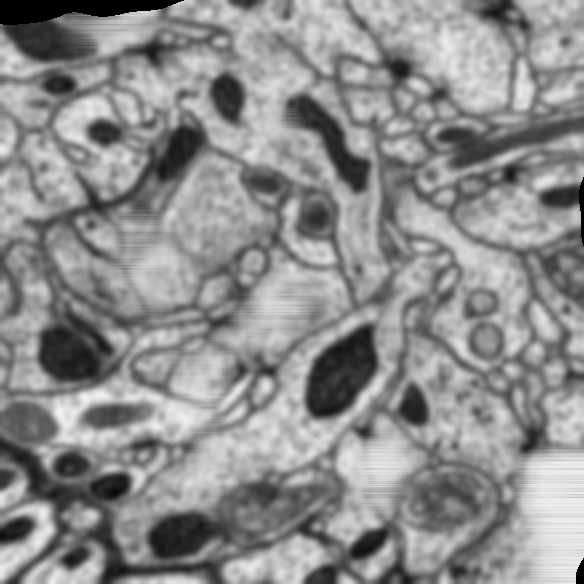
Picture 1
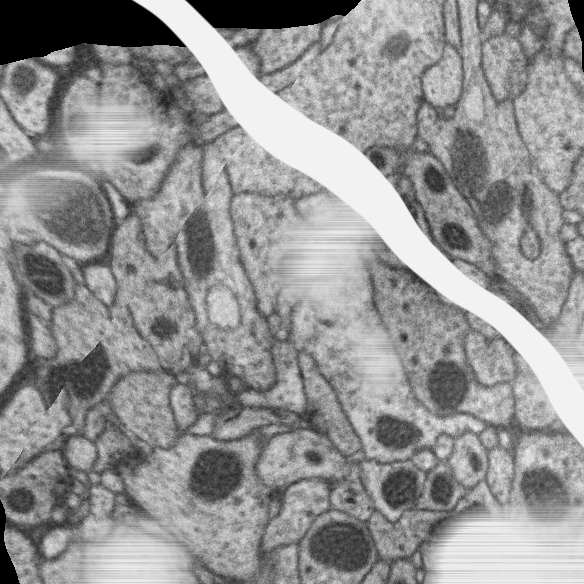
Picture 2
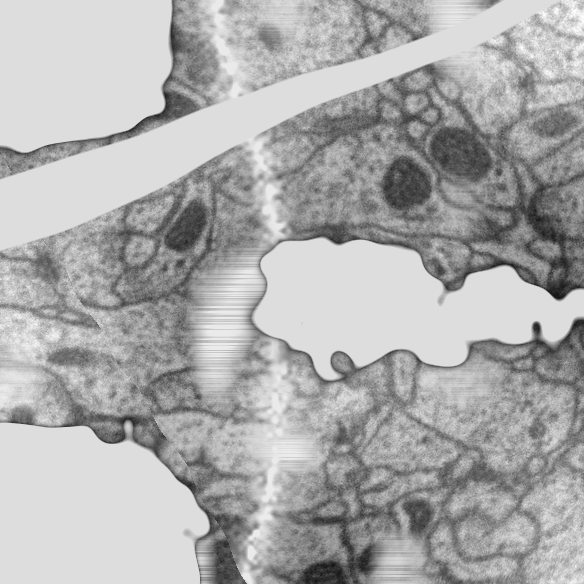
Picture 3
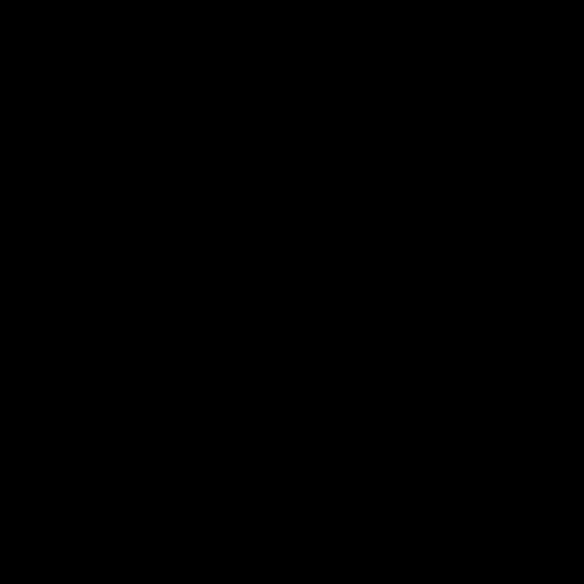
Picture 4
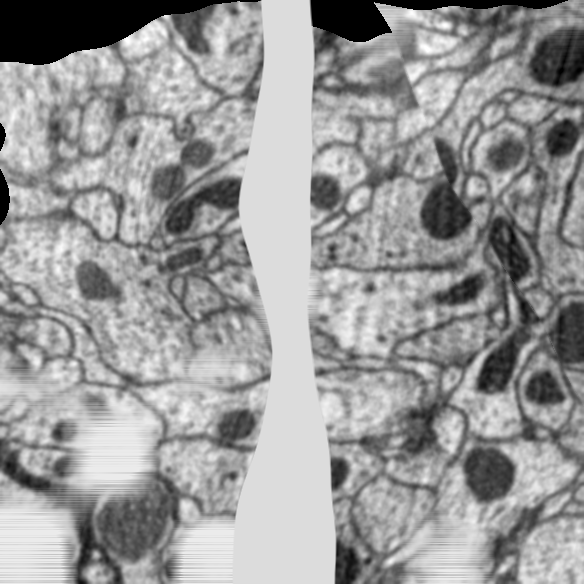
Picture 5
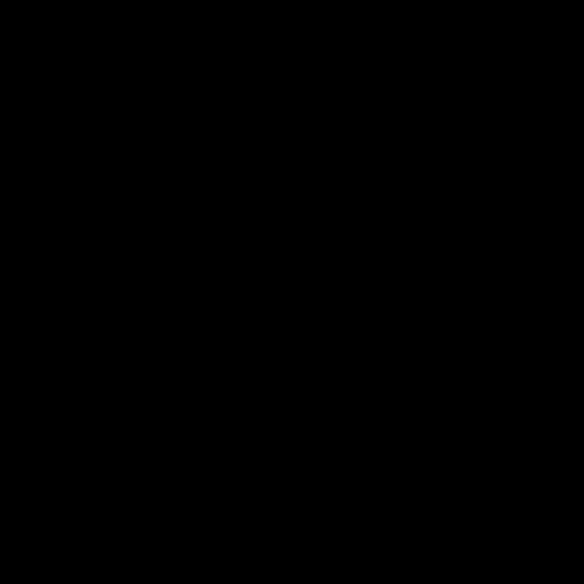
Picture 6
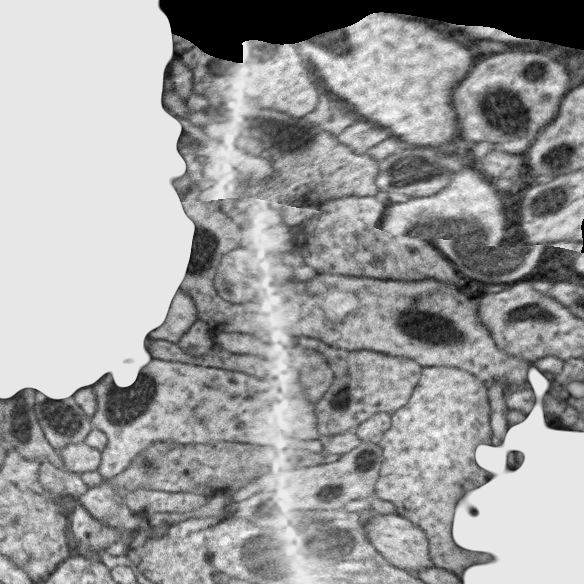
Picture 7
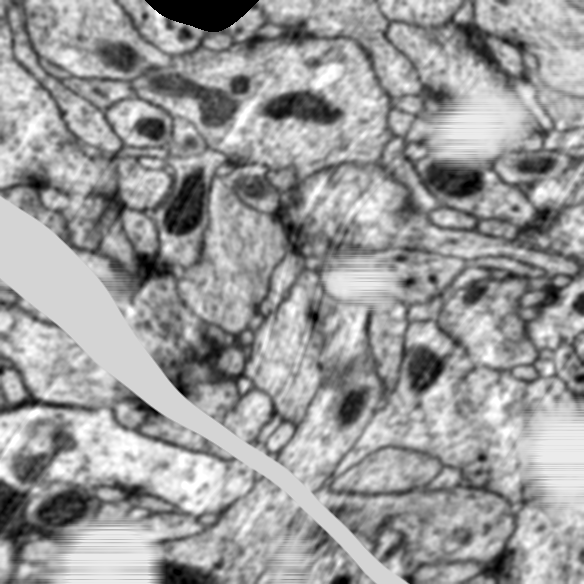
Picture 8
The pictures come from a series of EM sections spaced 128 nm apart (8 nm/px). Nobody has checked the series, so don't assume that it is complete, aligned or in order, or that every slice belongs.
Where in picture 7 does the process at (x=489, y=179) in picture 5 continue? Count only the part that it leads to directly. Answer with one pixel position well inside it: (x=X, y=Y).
(x=79, y=457)

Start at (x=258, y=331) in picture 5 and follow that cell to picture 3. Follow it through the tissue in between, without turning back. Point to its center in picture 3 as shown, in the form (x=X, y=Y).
(x=184, y=239)

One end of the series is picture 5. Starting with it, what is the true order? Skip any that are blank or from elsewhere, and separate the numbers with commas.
5, 2, 7, 3, 8, 1

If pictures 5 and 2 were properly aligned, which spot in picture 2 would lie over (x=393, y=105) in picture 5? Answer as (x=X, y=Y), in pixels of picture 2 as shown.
(x=544, y=292)

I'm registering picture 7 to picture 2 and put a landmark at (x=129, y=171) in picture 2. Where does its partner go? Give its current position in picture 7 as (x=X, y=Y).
(x=495, y=310)

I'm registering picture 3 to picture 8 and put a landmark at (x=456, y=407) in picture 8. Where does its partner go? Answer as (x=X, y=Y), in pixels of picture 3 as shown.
(x=464, y=393)

